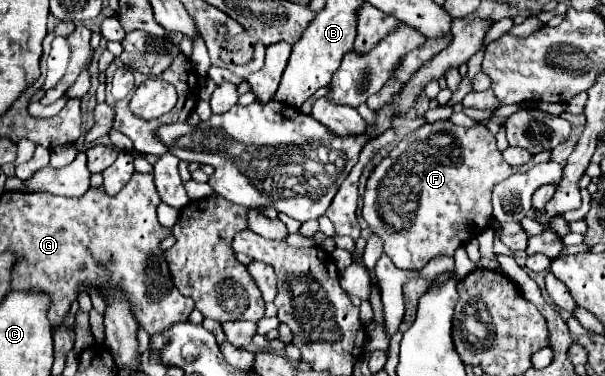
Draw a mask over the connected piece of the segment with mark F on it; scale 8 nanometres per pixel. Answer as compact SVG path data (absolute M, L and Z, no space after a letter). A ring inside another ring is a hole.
M450 119L426 123L416 131L408 133L376 165L366 183L362 217L370 225L370 229L382 237L384 253L392 259L392 263L400 269L416 271L438 255L454 255L460 243L468 243L474 235L488 227L492 219L492 187L516 171L528 171L528 167L532 165L508 165L502 159L502 153L496 149L496 137L484 125L474 125L466 129L454 125Z

